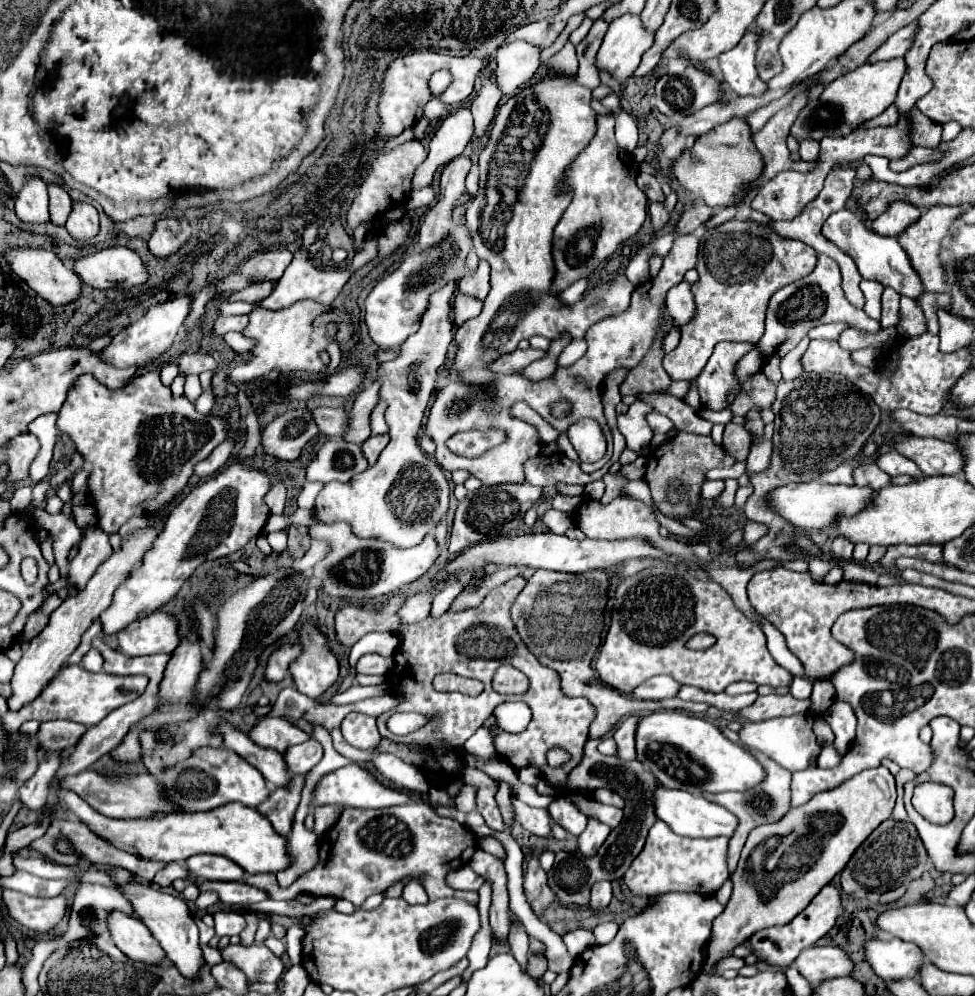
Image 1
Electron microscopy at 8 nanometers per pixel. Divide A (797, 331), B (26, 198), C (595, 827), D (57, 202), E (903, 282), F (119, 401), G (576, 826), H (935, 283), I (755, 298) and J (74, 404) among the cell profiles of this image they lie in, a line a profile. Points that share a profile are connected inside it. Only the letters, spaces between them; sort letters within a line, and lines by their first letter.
A
B
C
D
E
F J
G
H
I

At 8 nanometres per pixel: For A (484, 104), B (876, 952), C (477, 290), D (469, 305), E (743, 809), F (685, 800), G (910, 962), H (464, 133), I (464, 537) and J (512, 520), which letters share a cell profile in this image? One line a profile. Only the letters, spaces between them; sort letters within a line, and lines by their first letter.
A
B G
C
D
E
F
H
I J

